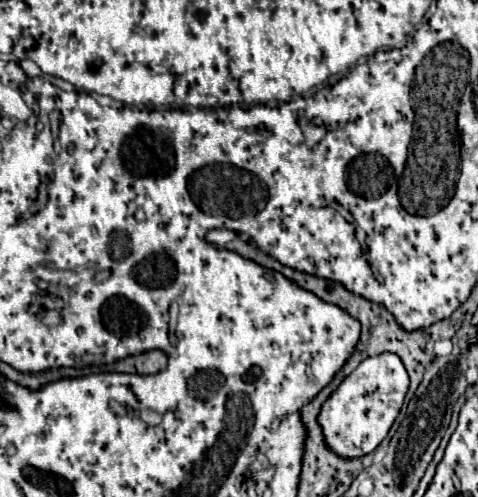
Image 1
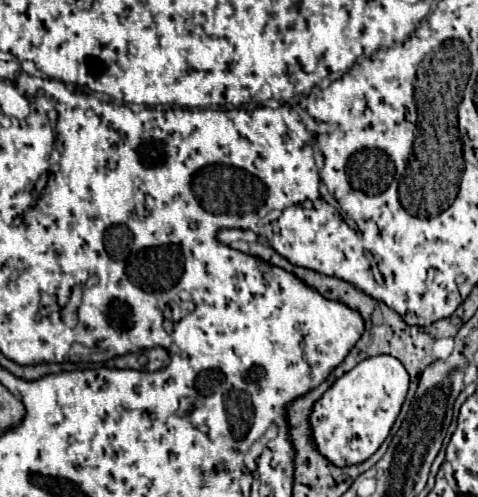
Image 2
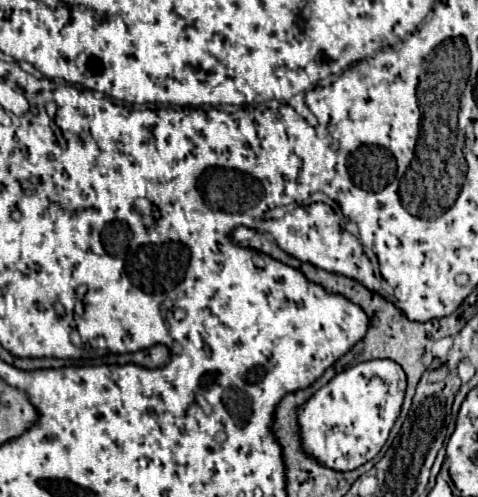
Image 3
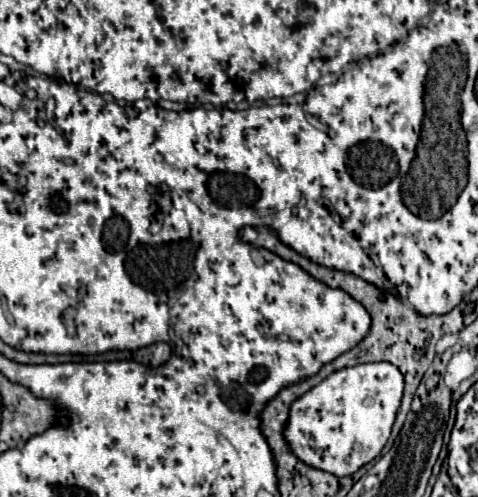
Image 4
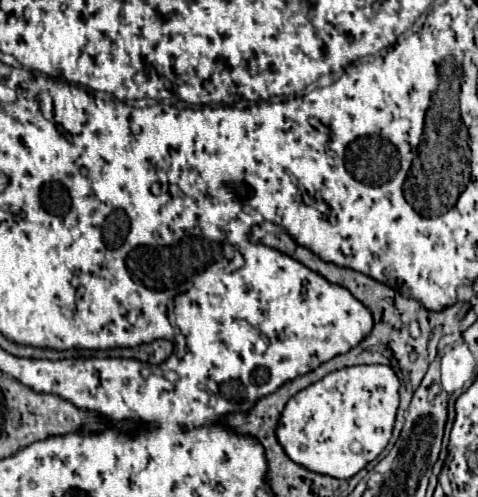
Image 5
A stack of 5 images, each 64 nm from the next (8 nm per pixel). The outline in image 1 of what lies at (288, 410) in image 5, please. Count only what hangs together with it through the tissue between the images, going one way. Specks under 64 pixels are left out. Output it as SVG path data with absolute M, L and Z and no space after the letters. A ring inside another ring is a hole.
M384 352L376 358L366 358L322 406L318 422L328 438L328 446L344 458L360 458L372 452L394 424L406 392L408 374L396 354Z

